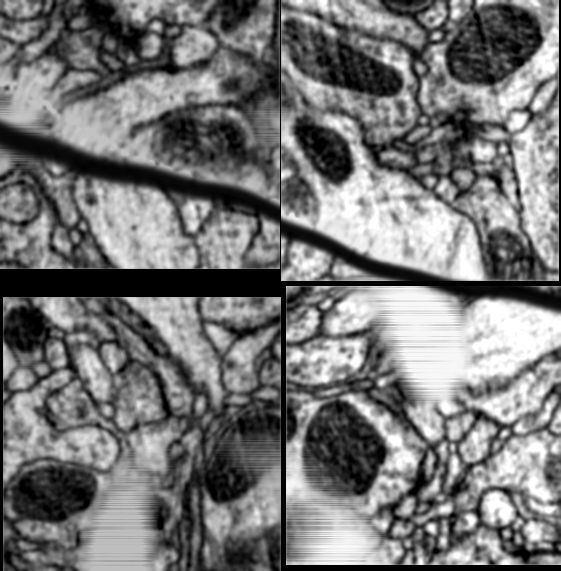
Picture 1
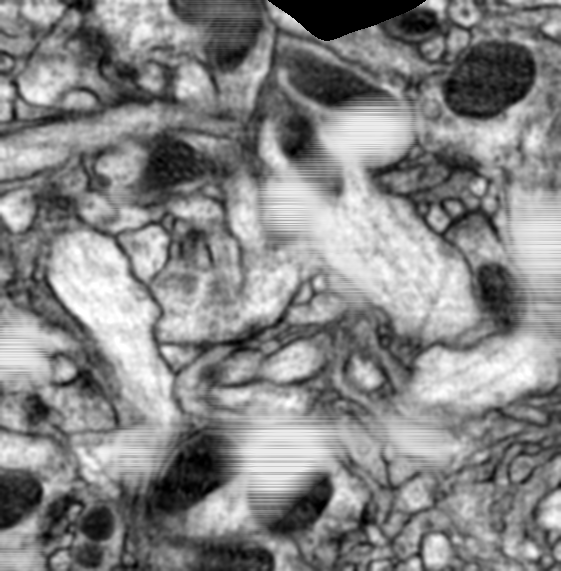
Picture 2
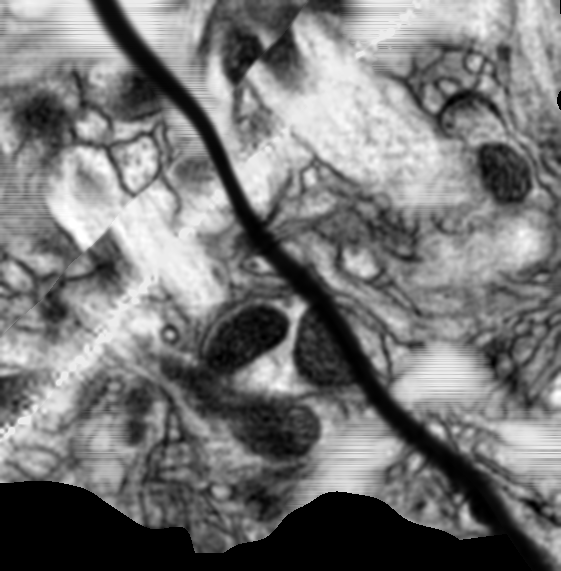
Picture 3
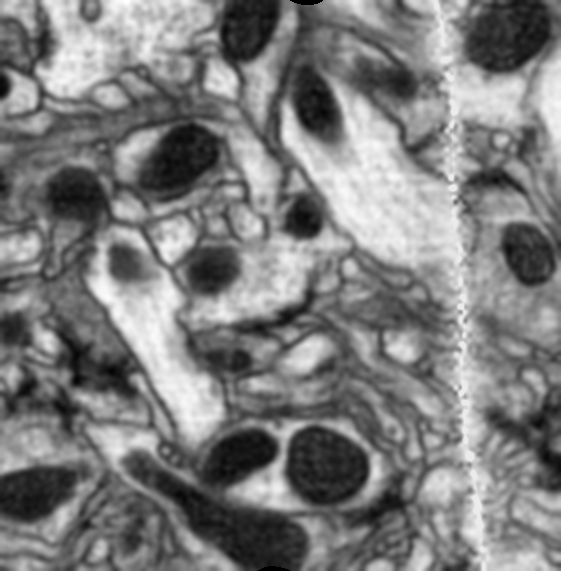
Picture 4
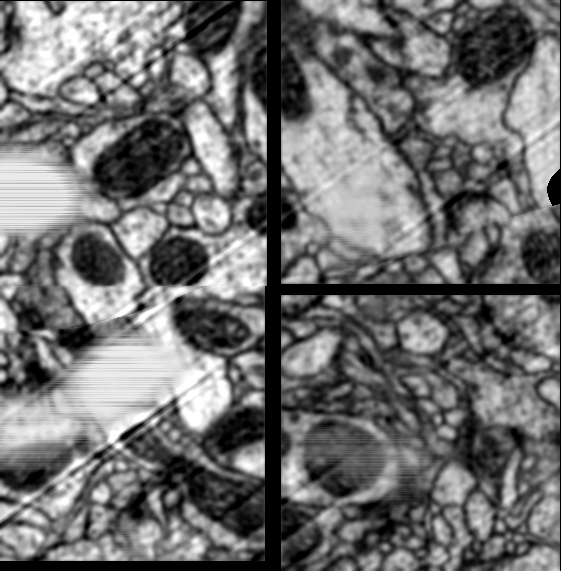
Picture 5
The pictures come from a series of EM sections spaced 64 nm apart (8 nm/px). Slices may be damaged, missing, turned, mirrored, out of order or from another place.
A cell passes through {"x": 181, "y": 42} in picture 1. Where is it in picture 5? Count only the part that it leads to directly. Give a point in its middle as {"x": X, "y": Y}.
{"x": 187, "y": 72}

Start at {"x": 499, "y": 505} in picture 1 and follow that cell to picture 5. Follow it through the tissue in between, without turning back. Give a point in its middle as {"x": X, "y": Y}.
{"x": 481, "y": 513}

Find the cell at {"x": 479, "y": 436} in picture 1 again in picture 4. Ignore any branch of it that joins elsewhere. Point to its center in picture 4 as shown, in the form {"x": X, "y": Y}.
{"x": 442, "y": 486}

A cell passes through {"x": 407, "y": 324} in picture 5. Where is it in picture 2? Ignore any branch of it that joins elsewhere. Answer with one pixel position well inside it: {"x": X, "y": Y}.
{"x": 364, "y": 371}

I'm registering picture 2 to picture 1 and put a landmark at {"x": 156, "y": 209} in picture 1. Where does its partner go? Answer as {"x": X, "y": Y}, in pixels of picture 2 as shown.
{"x": 112, "y": 265}

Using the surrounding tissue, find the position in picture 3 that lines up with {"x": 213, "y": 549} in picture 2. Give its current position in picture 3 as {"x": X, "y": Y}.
{"x": 260, "y": 417}

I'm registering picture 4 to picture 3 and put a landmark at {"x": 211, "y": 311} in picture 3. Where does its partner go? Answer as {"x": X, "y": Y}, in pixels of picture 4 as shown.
{"x": 205, "y": 429}

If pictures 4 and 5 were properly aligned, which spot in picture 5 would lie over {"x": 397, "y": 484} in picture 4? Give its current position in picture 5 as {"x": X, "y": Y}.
{"x": 414, "y": 477}

